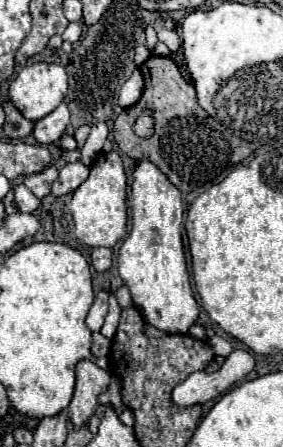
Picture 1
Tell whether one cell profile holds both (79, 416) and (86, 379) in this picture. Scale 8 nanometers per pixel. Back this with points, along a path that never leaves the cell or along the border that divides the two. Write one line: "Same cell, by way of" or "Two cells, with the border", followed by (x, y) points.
Same cell, by way of (81, 397)

